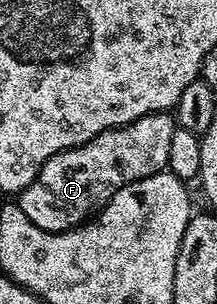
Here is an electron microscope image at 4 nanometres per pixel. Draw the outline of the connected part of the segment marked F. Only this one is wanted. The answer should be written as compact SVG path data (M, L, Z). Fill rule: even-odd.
M153 112L123 128L101 132L79 148L65 148L44 161L37 178L17 193L18 208L40 230L49 232L67 232L86 223L101 212L116 190L166 168L175 127L176 121L170 112Z

